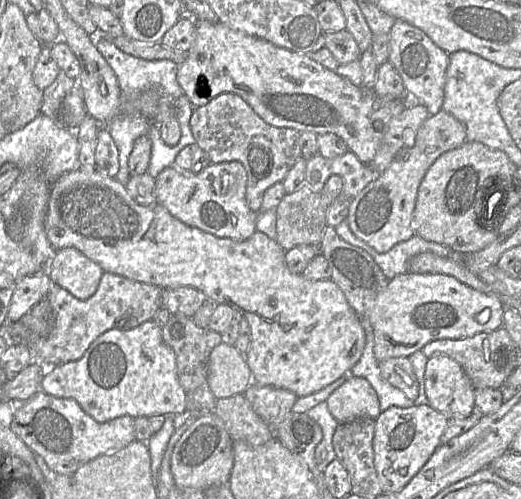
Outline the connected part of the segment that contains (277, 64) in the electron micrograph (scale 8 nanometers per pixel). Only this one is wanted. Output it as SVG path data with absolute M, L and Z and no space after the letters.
M195 22L194 43L177 72L178 84L194 108L206 105L220 94L233 93L248 103L266 123L275 127L293 128L299 132L309 131L316 135L333 133L345 141L348 149L359 161L370 164L381 146L390 119L407 108L420 105L417 98L410 93L404 93L402 98L383 98L376 95L373 90L358 87L348 78L313 60L311 54L278 47L264 39L233 30L221 22Z

